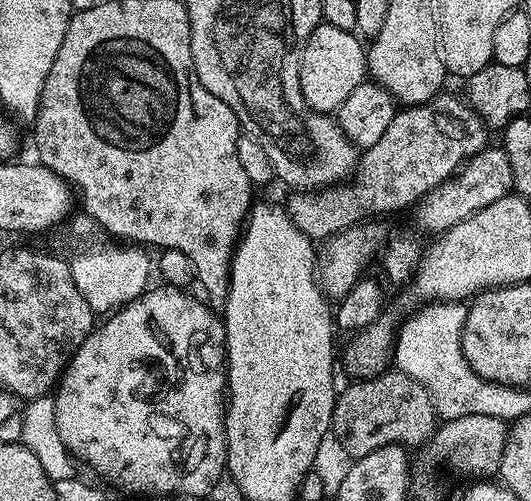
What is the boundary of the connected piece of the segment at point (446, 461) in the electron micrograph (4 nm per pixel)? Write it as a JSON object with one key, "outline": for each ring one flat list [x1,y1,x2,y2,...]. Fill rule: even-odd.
{"outline":[[464,414,464,418,452,418,441,423,435,429,434,435,426,441,424,451,426,456,434,464,443,464,450,472,459,472,468,478,490,478,497,473,502,459,506,453,506,442,508,439,507,421,500,418,488,418,488,414]]}

